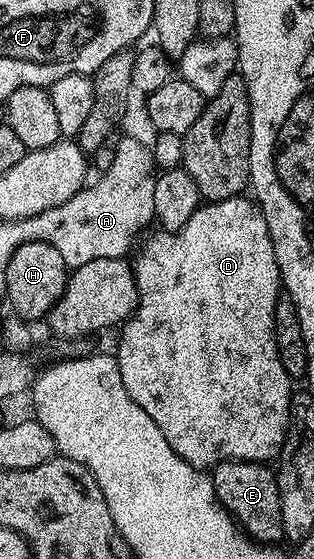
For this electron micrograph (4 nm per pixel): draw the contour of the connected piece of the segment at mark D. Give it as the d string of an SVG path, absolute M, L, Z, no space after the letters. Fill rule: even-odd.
M238 196L202 204L197 207L191 220L183 224L181 230L170 232L158 229L157 234L151 235L142 244L137 259L132 259L131 262L133 275L137 281L137 308L120 327L121 339L117 342L117 350L115 349L119 376L123 376L123 385L127 388L131 400L135 400L135 404L139 404L139 408L143 408L143 412L147 412L147 416L151 416L151 420L159 424L167 444L171 444L171 448L175 448L175 452L197 470L208 471L220 462L272 463L272 458L274 461L280 455L285 434L289 431L289 405L295 393L295 382L289 378L286 369L283 368L283 361L280 360L275 326L275 308L283 290L281 273L275 260L275 248L271 232L267 228L265 213L256 201L246 198Z

